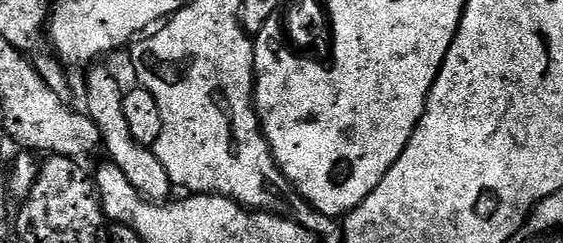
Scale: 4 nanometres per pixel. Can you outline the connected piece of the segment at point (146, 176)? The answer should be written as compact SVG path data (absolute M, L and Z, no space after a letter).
M103 63L88 68L86 73L87 106L85 106L85 112L93 119L93 123L97 123L97 131L101 131L102 146L105 148L105 153L107 149L108 155L111 156L108 157L110 164L117 166L125 175L125 179L133 183L140 197L156 203L166 202L173 192L169 171L161 167L161 159L157 159L154 148L137 143L137 139L133 139L133 134L129 132L123 102L124 86L119 86L118 79L103 66Z

